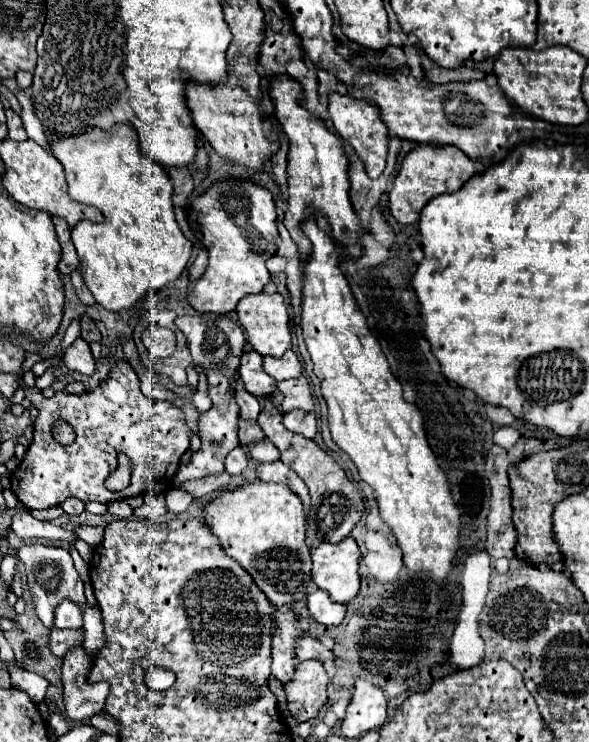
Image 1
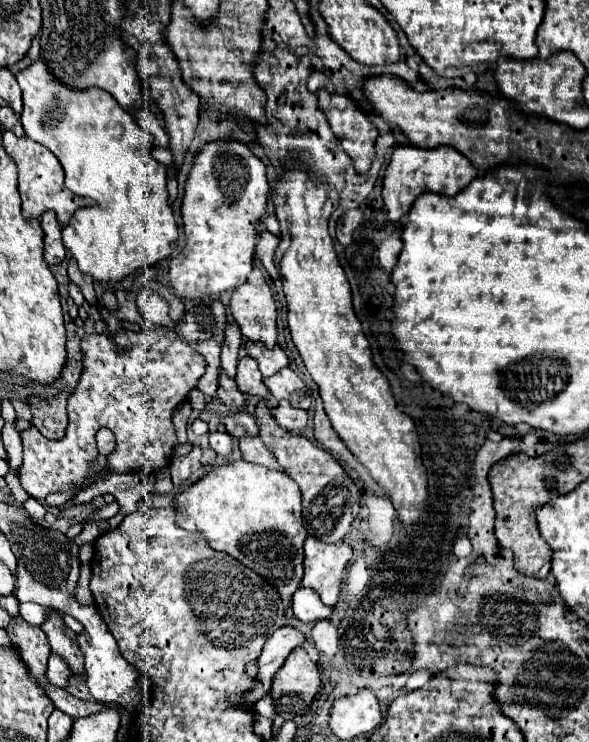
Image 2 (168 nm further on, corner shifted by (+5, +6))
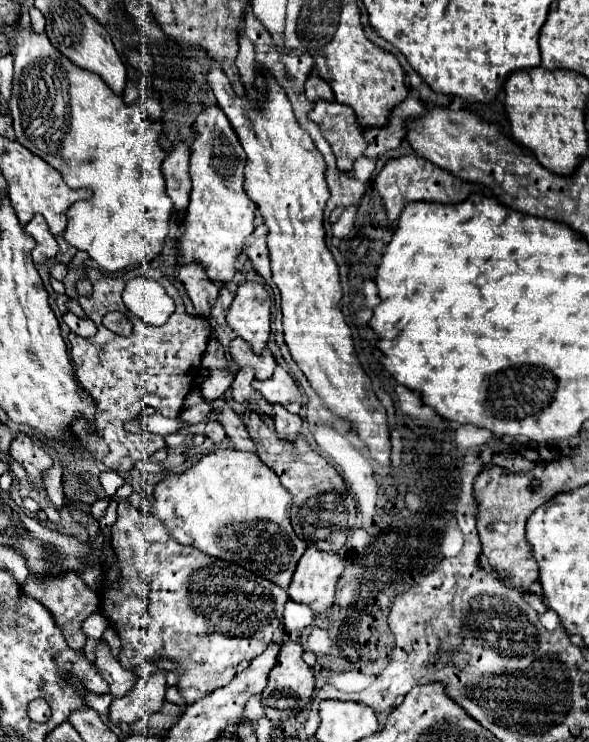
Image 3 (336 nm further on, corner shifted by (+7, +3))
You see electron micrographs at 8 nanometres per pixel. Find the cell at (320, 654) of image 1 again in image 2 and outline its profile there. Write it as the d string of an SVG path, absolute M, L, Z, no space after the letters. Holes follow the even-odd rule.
M283 626L283 628L275 630L269 636L269 640L265 642L261 656L257 660L259 672L255 678L255 690L251 694L231 698L231 706L251 706L251 710L255 710L255 704L271 690L273 676L277 674L277 670L281 668L281 664L285 662L289 652L293 648L301 646L303 642L305 642L305 636L291 626Z

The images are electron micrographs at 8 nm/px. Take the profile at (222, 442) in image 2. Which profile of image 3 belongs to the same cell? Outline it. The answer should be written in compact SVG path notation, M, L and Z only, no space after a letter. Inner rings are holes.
M213 419L207 421L205 435L207 435L207 439L211 439L213 443L221 443L221 441L225 439L225 431L223 431L221 423L219 423L219 421L213 421Z

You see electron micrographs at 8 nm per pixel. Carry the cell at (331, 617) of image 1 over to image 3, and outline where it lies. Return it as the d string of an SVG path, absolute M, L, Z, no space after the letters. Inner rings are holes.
M289 601L285 605L285 615L283 615L285 629L289 631L303 629L303 627L309 627L313 621L315 621L315 613L309 609L309 605L297 603L297 601Z

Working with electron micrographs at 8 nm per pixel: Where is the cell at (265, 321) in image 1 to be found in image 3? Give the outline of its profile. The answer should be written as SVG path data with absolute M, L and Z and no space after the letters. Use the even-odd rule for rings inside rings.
M253 281L241 283L227 313L227 325L243 337L255 353L261 353L269 341L269 323L271 299L265 287Z

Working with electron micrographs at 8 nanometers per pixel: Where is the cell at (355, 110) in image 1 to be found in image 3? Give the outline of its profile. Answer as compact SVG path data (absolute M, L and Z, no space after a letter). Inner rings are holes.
M317 101L313 111L309 113L309 119L315 121L325 139L329 141L329 145L333 147L333 153L337 157L337 169L343 169L345 173L353 169L353 163L363 155L363 151L367 149L367 141L363 137L363 125L359 123L357 115L353 113L353 109L349 105L343 105L343 103L337 103L337 101Z

